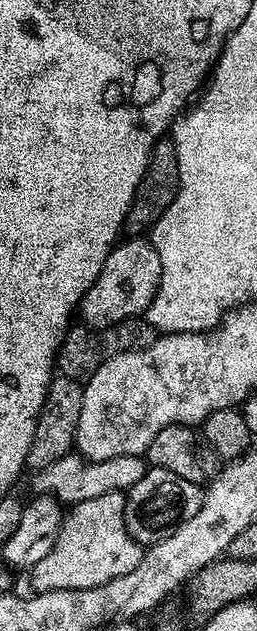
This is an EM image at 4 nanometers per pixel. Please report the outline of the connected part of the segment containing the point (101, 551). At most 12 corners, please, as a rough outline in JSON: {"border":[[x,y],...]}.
{"border":[[124,491],[76,502],[31,567],[36,591],[88,590],[137,568]]}

